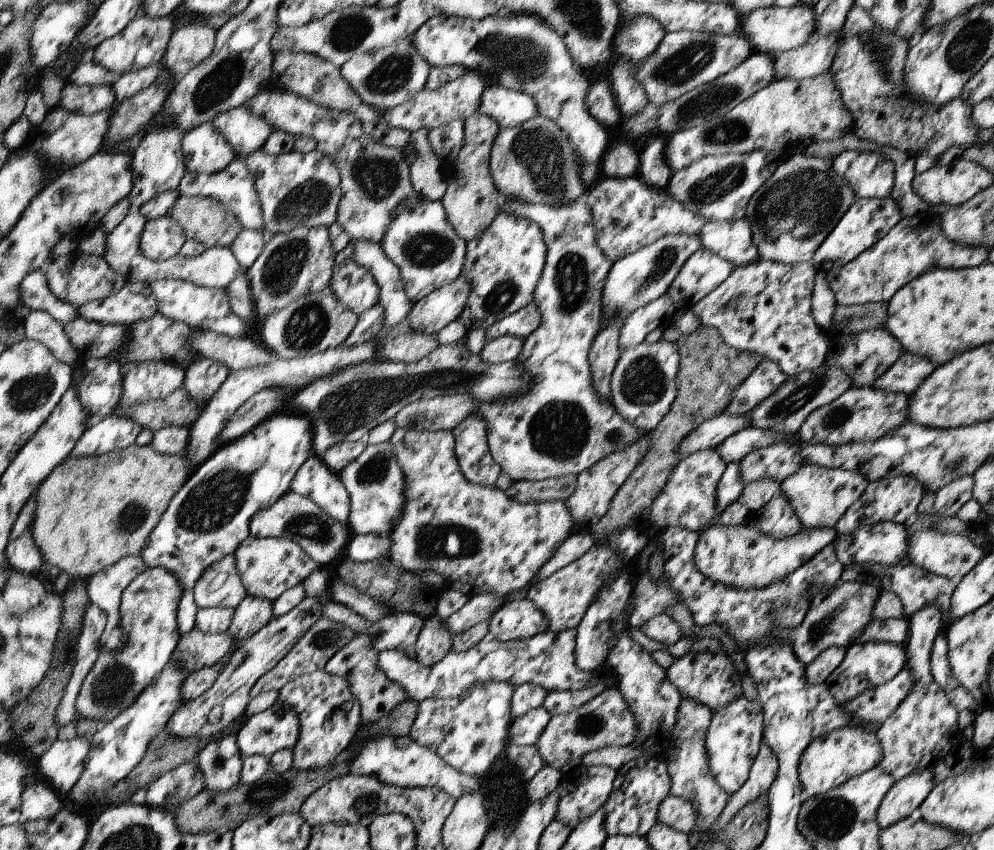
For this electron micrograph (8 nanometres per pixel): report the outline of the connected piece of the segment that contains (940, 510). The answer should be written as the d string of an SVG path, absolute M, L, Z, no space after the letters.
M962 477L948 486L941 488L935 495L932 513L942 516L954 516L957 510L962 508L968 500L973 498L973 486L975 480L972 477Z

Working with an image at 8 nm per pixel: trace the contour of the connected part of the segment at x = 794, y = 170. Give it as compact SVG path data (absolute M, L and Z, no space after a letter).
M804 151L786 154L774 174L752 195L746 207L744 219L749 222L758 258L784 264L811 261L817 248L855 200L855 192L848 181L833 169L833 159L809 157Z

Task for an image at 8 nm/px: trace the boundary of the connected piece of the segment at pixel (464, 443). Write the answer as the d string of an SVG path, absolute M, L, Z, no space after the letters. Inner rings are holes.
M476 414L470 415L452 431L457 461L469 483L494 485L501 468L492 458L487 443L486 423Z

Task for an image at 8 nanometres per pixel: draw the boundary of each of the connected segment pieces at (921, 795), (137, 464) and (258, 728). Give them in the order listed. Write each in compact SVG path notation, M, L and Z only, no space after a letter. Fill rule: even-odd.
M933 770L912 773L896 781L876 811L876 822L880 830L912 814L934 787Z
M134 443L124 450L112 451L100 456L68 456L64 463L53 470L53 474L48 475L48 478L41 482L37 490L33 537L44 562L67 572L72 580L88 580L92 575L104 571L106 567L112 567L125 557L140 555L149 544L151 533L161 522L174 496L190 479L192 472L194 470L184 454L167 455L158 452L152 448L152 445L138 446ZM70 486L74 492L74 502L70 502L74 506L72 508L74 512L70 510L66 514Z
M278 700L261 713L251 716L237 732L237 745L243 758L262 755L269 759L275 752L292 750L299 739L299 716L287 702Z

